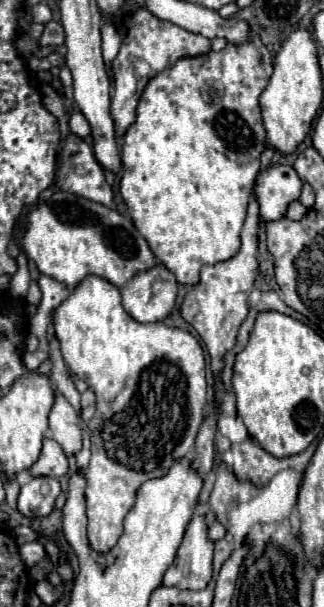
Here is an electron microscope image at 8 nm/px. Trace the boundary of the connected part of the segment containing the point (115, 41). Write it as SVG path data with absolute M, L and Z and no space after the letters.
M103 22L101 24L101 50L103 50L103 58L105 58L107 66L111 66L113 58L119 52L119 46L121 46L121 38L115 30L115 24Z

